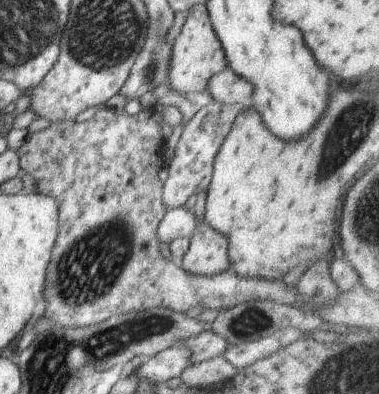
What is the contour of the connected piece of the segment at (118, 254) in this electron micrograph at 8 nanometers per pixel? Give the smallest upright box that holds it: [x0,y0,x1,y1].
[17,107,350,328]

